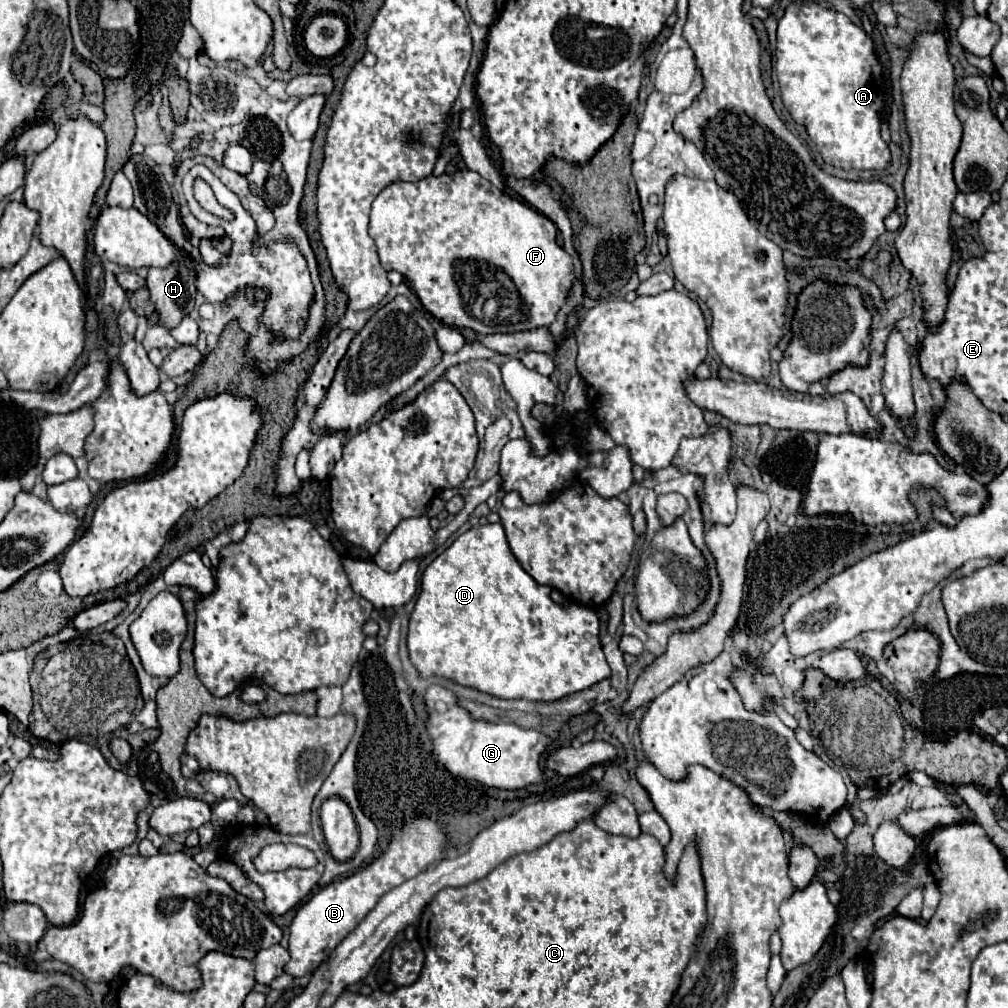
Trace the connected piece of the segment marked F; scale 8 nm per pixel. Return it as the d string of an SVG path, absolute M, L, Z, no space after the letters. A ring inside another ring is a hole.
M458 169L454 173L442 173L440 177L430 175L430 177L424 177L420 181L394 181L394 183L386 185L386 189L382 189L382 193L378 193L378 197L372 201L370 237L376 241L376 247L380 251L382 267L386 271L392 271L392 269L400 271L406 277L406 281L412 287L412 291L422 301L422 305L436 319L440 319L444 325L450 325L450 327L474 329L480 335L488 335L488 333L516 333L516 331L528 331L528 329L550 325L554 321L558 309L564 305L566 295L568 295L568 291L572 287L572 279L574 279L574 275L572 275L572 259L556 243L556 225L548 217L544 217L542 213L532 209L530 205L520 203L516 199L510 199L506 193L502 193L490 181L486 181L476 171L470 171L470 169Z

